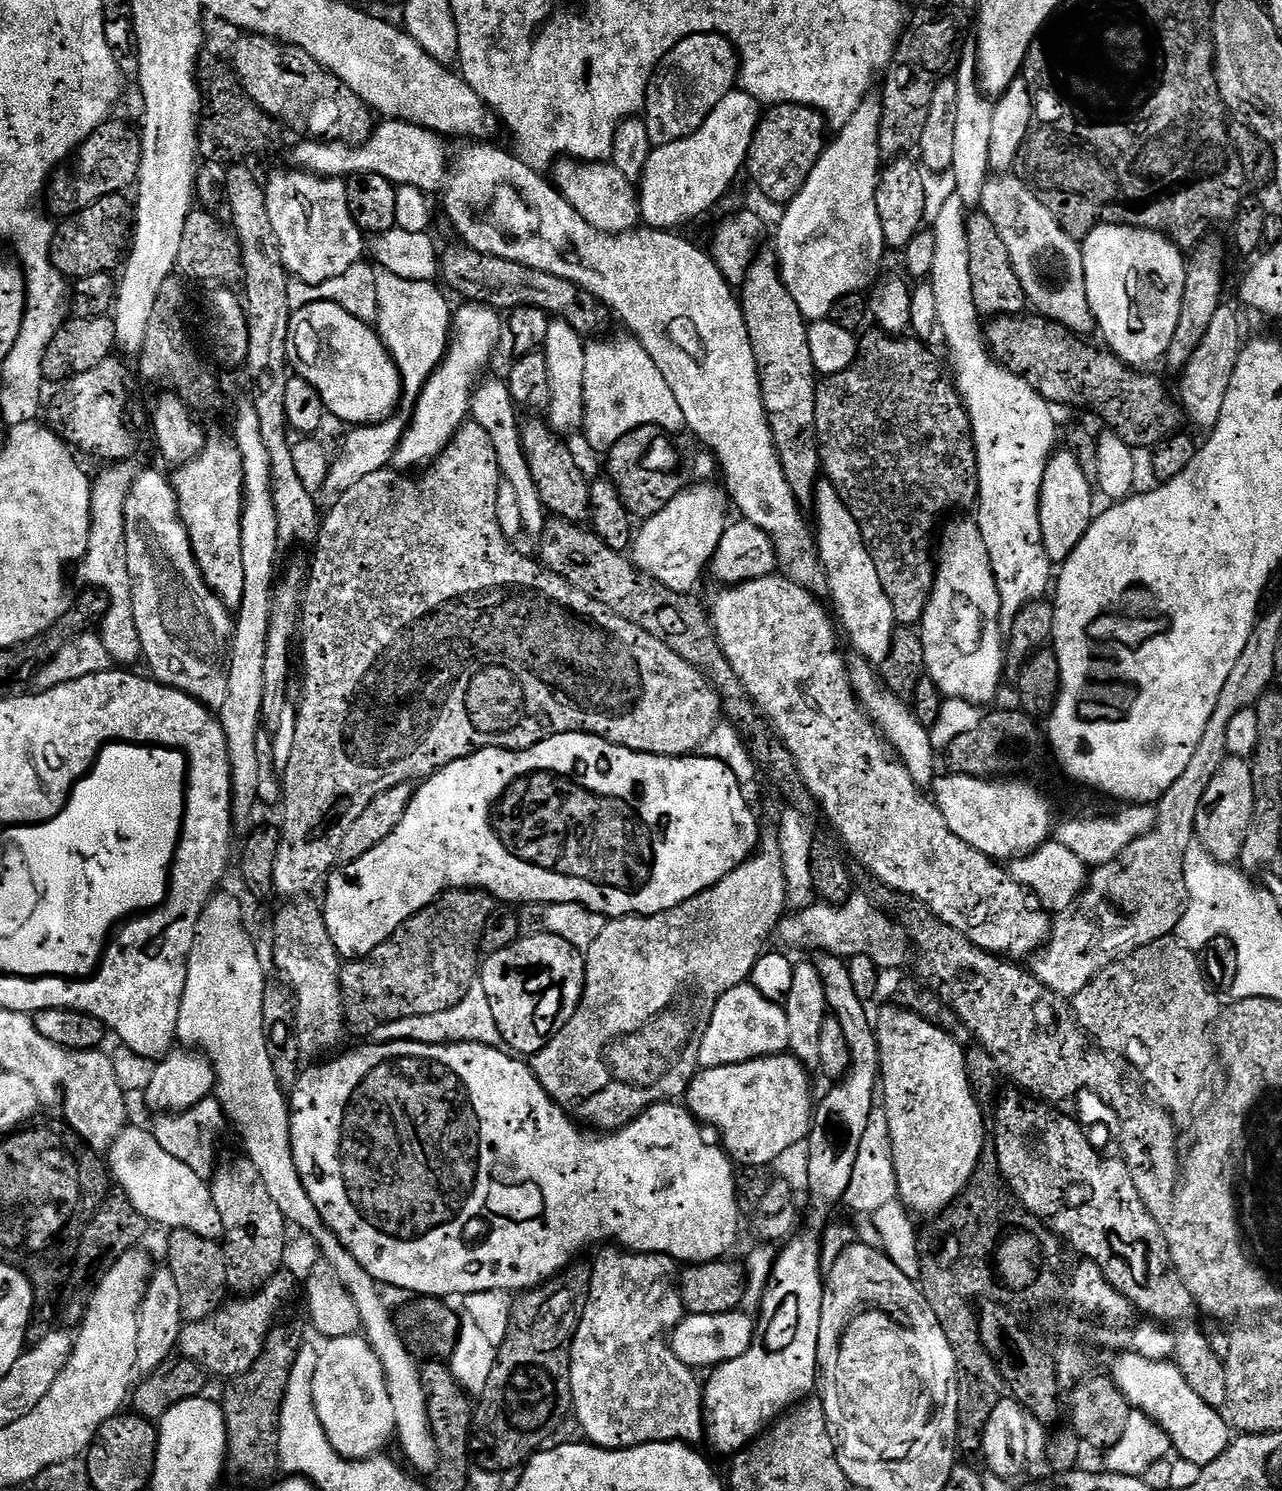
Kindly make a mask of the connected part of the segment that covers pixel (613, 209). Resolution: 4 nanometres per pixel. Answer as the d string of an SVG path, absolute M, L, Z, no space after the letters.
M560 158L555 161L551 172L551 179L570 206L574 206L574 210L582 214L582 218L586 218L586 222L590 222L590 226L596 230L613 234L631 232L641 223L637 185L626 179L611 162L581 162L575 158Z

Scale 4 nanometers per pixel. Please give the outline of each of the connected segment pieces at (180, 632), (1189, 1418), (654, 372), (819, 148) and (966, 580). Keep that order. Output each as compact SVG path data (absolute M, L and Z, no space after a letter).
M141 471L132 481L132 489L124 507L124 533L134 594L134 622L138 622L143 659L148 659L147 671L161 684L182 690L206 707L219 710L226 706L226 694L230 691L228 659L234 616L204 581L192 549L190 534L180 517L180 503L176 491L172 489L171 479L167 475Z
M1125 1350L1113 1362L1110 1379L1133 1409L1144 1412L1172 1439L1172 1447L1179 1459L1194 1462L1202 1469L1217 1460L1232 1443L1234 1432L1229 1421L1190 1390L1190 1382L1182 1378L1182 1370L1175 1362L1147 1360L1136 1352Z
M627 338L628 340L596 340L593 344L589 343L584 349L586 354L586 370L584 371L584 426L582 436L592 443L592 448L600 454L607 453L608 449L623 438L623 436L634 431L635 428L642 426L650 426L656 424L663 428L665 433L676 434L679 428L685 427L684 415L681 407L678 406L678 398L674 398L674 390L670 390L670 386L666 384L666 378L662 378L662 370L658 370L658 366L654 366L654 358L650 358L650 354L646 354L646 350L641 346L640 341L635 338Z
M774 104L761 115L754 138L750 142L746 172L752 175L756 188L768 200L786 206L802 190L810 170L824 153L826 121L823 112L805 104Z
M975 519L956 520L953 524L947 524L942 528L944 545L938 548L936 581L918 625L922 646L926 650L926 674L937 684L941 697L985 706L995 698L1000 679L1006 676L1006 636L1002 628L1000 632L1000 595L994 570L990 566L990 554L986 552L986 542L982 540Z

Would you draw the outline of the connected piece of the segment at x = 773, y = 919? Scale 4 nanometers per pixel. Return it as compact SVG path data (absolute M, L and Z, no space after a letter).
M765 827L762 832L762 843L752 853L745 864L739 864L734 871L726 874L726 878L719 880L714 886L702 890L696 896L692 896L686 902L666 910L662 914L653 916L621 916L609 919L606 930L594 941L584 956L584 993L580 999L580 1005L576 1012L550 1038L545 1048L531 1057L530 1067L538 1082L546 1090L554 1104L557 1104L563 1112L567 1112L573 1120L592 1130L615 1130L624 1128L631 1120L637 1120L643 1112L648 1109L649 1104L663 1104L665 1102L676 1102L687 1093L688 1087L692 1085L692 1079L698 1071L698 1050L702 1038L706 1034L706 1026L710 1026L710 1018L714 1014L714 1006L730 990L734 990L739 984L745 983L751 977L754 966L762 958L760 952L768 935L777 931L778 925L785 915L784 903L790 896L787 879L784 876L783 852L780 849L779 835L775 827Z

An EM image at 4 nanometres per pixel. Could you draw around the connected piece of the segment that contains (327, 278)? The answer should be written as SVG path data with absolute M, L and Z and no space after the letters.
M291 171L276 172L264 184L266 210L270 210L270 226L278 234L282 262L299 283L330 282L361 263L360 255L366 252L365 233L350 214L348 186L343 179Z

